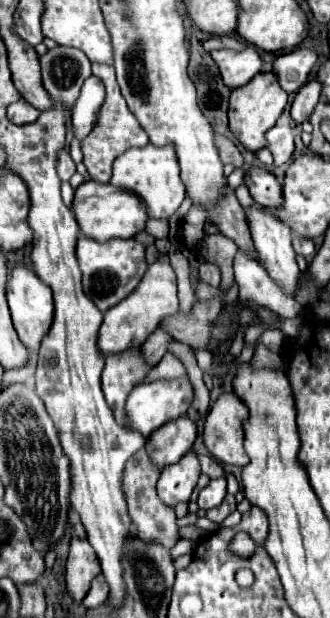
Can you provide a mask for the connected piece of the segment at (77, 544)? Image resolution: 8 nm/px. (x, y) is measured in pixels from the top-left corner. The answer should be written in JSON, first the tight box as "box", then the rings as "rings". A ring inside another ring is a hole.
{"box":[66,538,100,602],"rings":[[[72,538],[70,542],[70,556],[68,556],[68,566],[66,566],[66,586],[70,596],[76,602],[82,602],[86,596],[90,582],[100,574],[100,560],[88,540],[82,538]]]}

